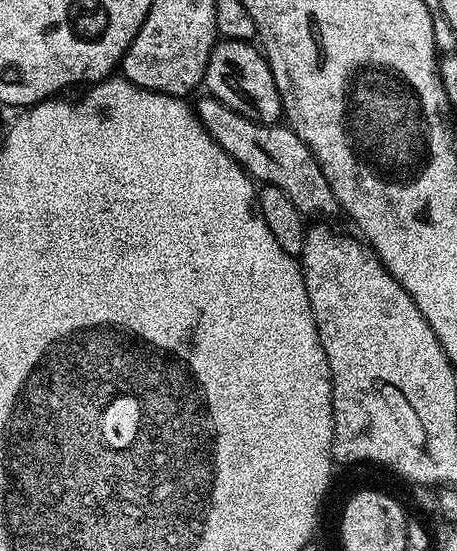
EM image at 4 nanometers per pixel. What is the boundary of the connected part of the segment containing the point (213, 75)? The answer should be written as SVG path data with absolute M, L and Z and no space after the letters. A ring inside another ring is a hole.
M218 40L207 59L203 82L208 96L223 103L231 111L264 125L276 125L282 120L281 96L275 87L269 62L256 44L248 41Z

